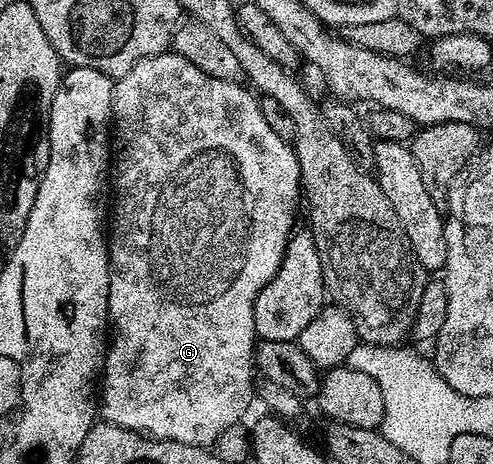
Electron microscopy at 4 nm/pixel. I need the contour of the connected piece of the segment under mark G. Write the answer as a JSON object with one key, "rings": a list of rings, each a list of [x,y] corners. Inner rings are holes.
{"rings":[[[168,50],[149,58],[141,58],[141,62],[137,62],[137,66],[133,66],[133,70],[129,70],[129,74],[120,76],[114,81],[111,89],[111,118],[113,121],[113,184],[115,180],[115,213],[112,216],[110,213],[109,216],[109,259],[111,262],[111,273],[109,274],[107,314],[111,333],[107,355],[101,369],[101,416],[108,424],[116,424],[134,432],[141,432],[156,440],[172,440],[173,442],[211,446],[214,445],[217,434],[221,434],[221,430],[240,423],[244,419],[243,415],[246,414],[251,400],[253,404],[252,389],[250,387],[243,388],[243,364],[250,365],[252,363],[253,349],[257,343],[255,334],[255,299],[257,298],[257,294],[261,294],[263,287],[271,281],[273,274],[277,274],[277,270],[283,261],[283,255],[287,253],[287,243],[290,242],[297,228],[297,225],[295,225],[295,211],[298,208],[300,211],[301,208],[301,185],[299,182],[297,154],[294,147],[288,141],[279,137],[269,126],[269,122],[265,122],[265,118],[261,114],[259,100],[254,91],[248,90],[239,82],[225,82],[221,78],[209,78],[209,74],[197,70],[197,66],[193,66],[193,62],[181,58],[174,50]]]}

